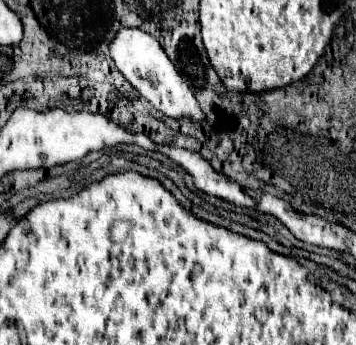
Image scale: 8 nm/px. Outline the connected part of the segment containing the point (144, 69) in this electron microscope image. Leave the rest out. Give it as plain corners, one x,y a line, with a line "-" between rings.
120,29
114,39
110,41
110,57
116,63
118,71
124,75
124,79
144,97
148,99
158,111
162,111
168,117
188,117
194,121
200,121
204,115
200,113
200,107
196,105
196,99
180,73
176,71
174,63
168,59
160,43
142,29

